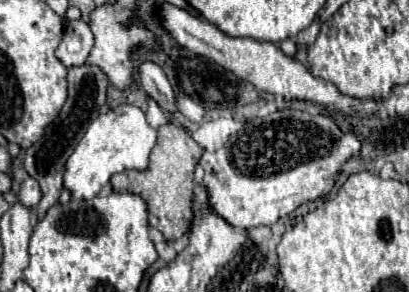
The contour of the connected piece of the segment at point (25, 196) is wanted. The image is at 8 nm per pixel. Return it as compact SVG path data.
M29 177L27 181L23 181L21 191L19 191L19 201L21 201L23 205L33 207L33 205L37 205L37 203L39 203L39 199L41 199L41 197L43 197L41 187L39 187L39 183L37 183L33 177Z

